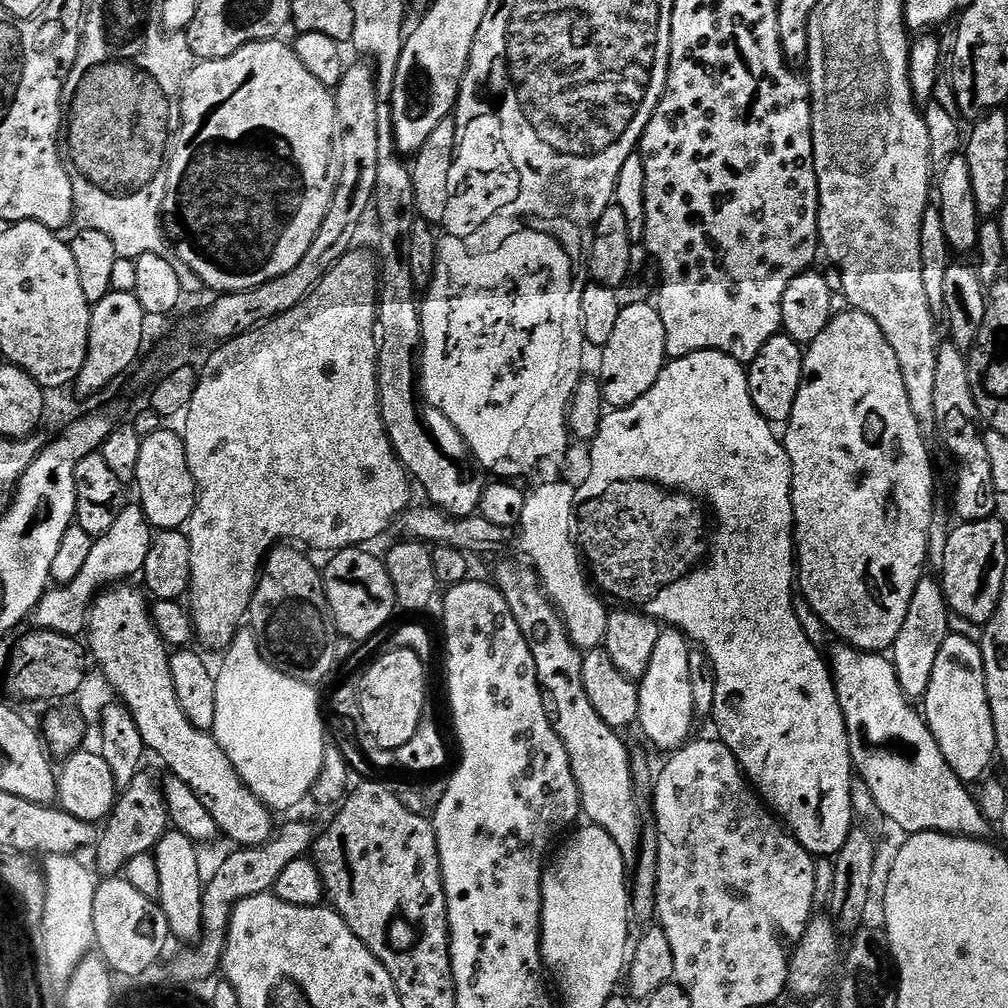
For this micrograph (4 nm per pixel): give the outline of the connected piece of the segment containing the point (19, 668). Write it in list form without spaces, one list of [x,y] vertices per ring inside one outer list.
[[[32,630],[29,636],[24,636],[17,642],[16,649],[8,660],[4,688],[16,700],[67,701],[64,700],[67,696],[72,698],[77,695],[84,676],[90,671],[87,659],[89,660],[89,657],[86,655],[85,645],[77,637]]]

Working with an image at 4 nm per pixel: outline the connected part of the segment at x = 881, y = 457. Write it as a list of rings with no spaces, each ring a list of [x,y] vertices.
[[[847,310],[848,312],[837,311],[831,322],[826,326],[826,330],[822,334],[818,334],[818,338],[814,338],[814,342],[807,345],[804,354],[804,369],[802,370],[802,382],[798,390],[798,398],[794,398],[794,410],[790,414],[786,427],[782,432],[782,443],[786,454],[790,458],[790,466],[792,467],[792,505],[794,506],[794,518],[796,519],[796,558],[798,561],[798,588],[802,591],[803,599],[810,602],[810,606],[814,610],[814,614],[818,614],[818,618],[822,618],[824,627],[829,633],[840,635],[839,639],[845,644],[851,644],[853,648],[859,648],[862,652],[875,652],[884,654],[891,649],[893,642],[898,638],[898,630],[902,630],[902,622],[906,622],[906,610],[910,610],[910,598],[914,598],[914,586],[918,586],[920,577],[925,575],[926,565],[928,561],[928,539],[930,538],[930,522],[932,514],[932,503],[934,502],[935,486],[938,483],[938,477],[932,473],[932,456],[928,453],[929,441],[918,426],[918,418],[914,414],[914,410],[910,410],[910,397],[906,395],[906,382],[902,382],[902,366],[898,366],[898,357],[894,354],[894,350],[890,347],[890,342],[886,342],[886,334],[882,334],[882,330],[878,326],[878,322],[874,322],[874,318],[870,318],[866,314],[855,310]]]

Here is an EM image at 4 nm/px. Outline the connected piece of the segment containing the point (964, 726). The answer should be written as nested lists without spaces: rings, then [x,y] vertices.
[[[951,634],[946,638],[946,642],[942,642],[942,650],[934,661],[934,674],[930,678],[930,686],[922,701],[922,715],[942,750],[942,758],[946,758],[954,774],[958,774],[961,778],[968,778],[968,775],[981,775],[980,777],[985,775],[983,772],[994,764],[997,755],[994,718],[990,714],[990,702],[984,681],[984,659],[980,653],[979,644],[975,644],[966,637]]]

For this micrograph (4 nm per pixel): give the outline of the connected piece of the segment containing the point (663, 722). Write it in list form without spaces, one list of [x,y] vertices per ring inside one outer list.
[[[668,626],[661,631],[646,674],[639,680],[640,705],[638,728],[656,748],[675,750],[693,739],[692,727],[698,723],[694,710],[694,690],[690,690],[690,641],[684,633]]]

